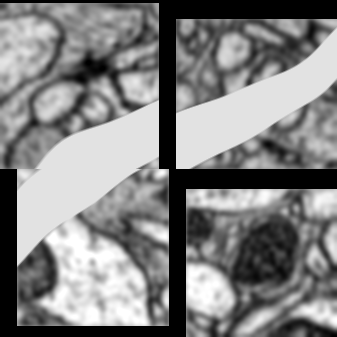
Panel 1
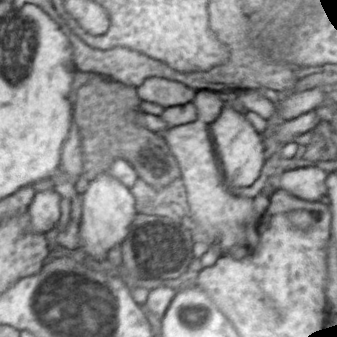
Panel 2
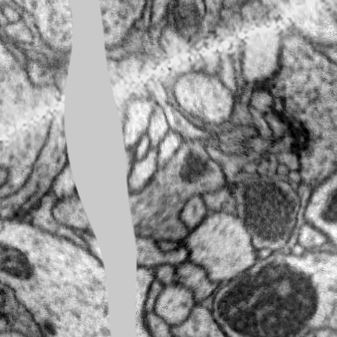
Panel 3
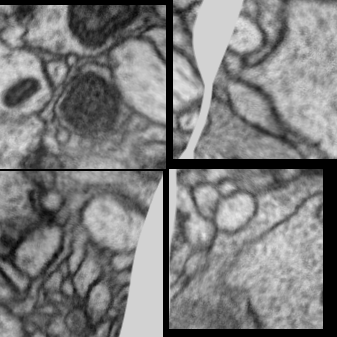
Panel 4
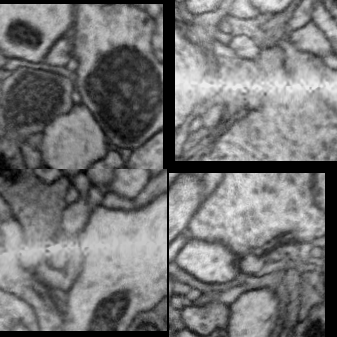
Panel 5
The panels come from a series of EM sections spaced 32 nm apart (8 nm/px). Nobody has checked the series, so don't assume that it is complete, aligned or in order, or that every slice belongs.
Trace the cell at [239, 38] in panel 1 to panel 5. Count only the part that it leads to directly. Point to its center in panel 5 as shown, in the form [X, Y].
[210, 261]

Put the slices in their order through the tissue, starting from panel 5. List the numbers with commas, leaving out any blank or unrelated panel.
5, 3, 4, 2, 1

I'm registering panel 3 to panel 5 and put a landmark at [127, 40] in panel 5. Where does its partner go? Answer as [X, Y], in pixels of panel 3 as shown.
[320, 303]

